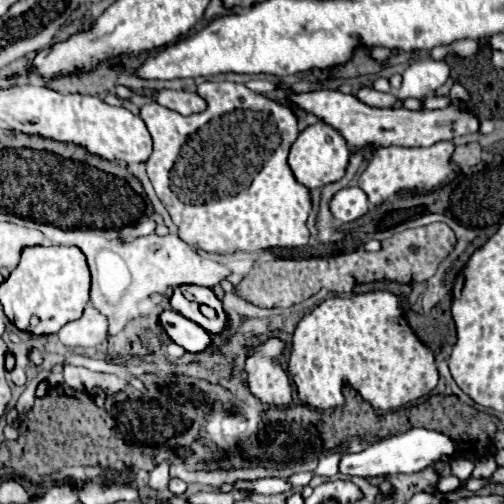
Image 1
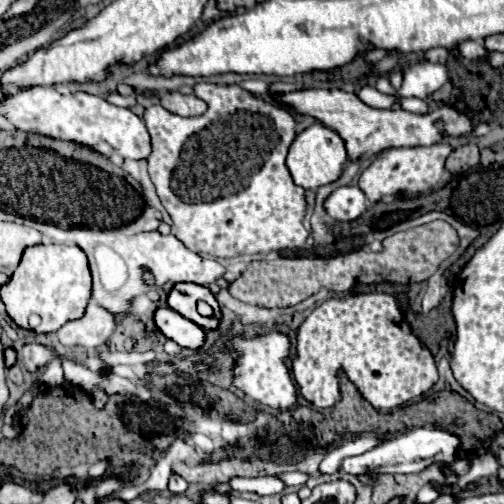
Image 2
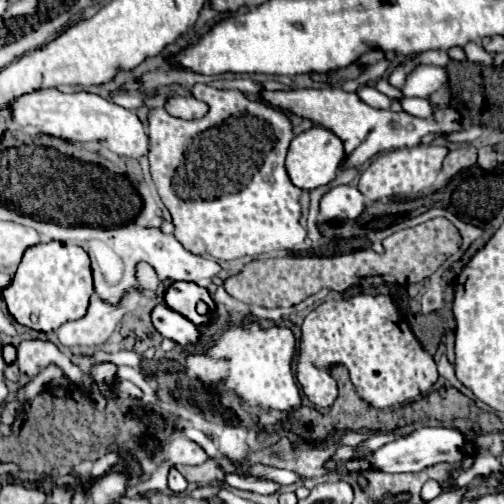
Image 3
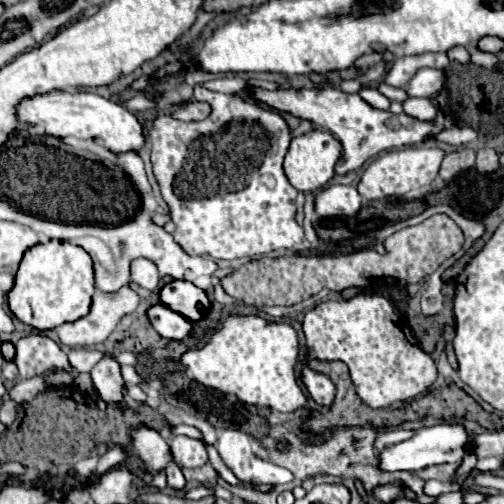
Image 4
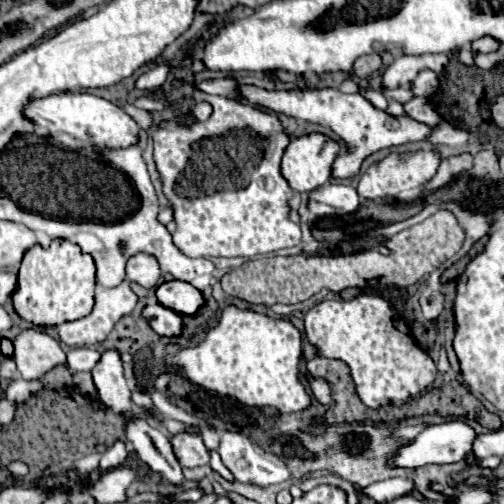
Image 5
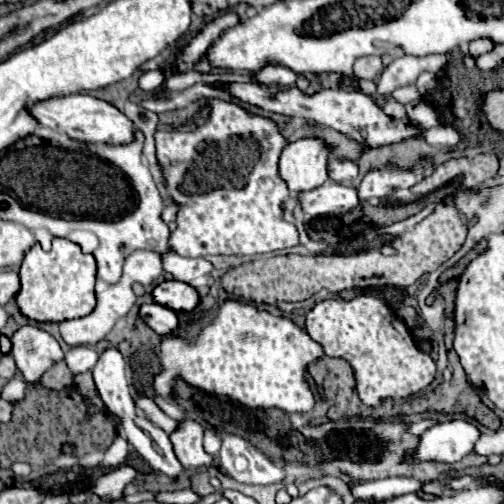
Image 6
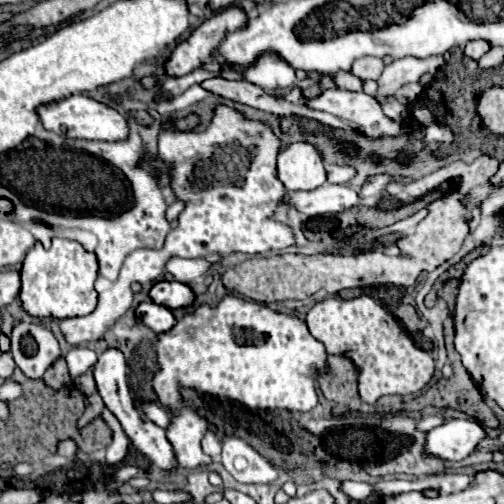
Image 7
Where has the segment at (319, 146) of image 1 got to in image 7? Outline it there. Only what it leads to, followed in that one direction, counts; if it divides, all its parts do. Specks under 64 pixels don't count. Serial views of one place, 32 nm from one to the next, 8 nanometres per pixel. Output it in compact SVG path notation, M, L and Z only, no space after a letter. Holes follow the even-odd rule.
M304 142L284 148L278 156L276 176L288 192L314 190L326 182L322 156Z

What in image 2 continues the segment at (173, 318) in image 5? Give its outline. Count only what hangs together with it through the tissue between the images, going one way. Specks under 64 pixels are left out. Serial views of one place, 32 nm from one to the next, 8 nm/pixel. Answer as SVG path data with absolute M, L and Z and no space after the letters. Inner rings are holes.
M158 308L154 312L154 324L166 338L174 340L178 346L196 350L204 344L204 330L172 308Z

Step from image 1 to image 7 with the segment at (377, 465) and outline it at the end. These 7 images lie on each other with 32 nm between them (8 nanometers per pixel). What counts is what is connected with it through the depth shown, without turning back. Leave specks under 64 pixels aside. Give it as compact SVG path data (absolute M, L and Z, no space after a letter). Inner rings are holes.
M450 420L428 432L426 452L444 460L464 460L486 438L482 424L474 420Z

